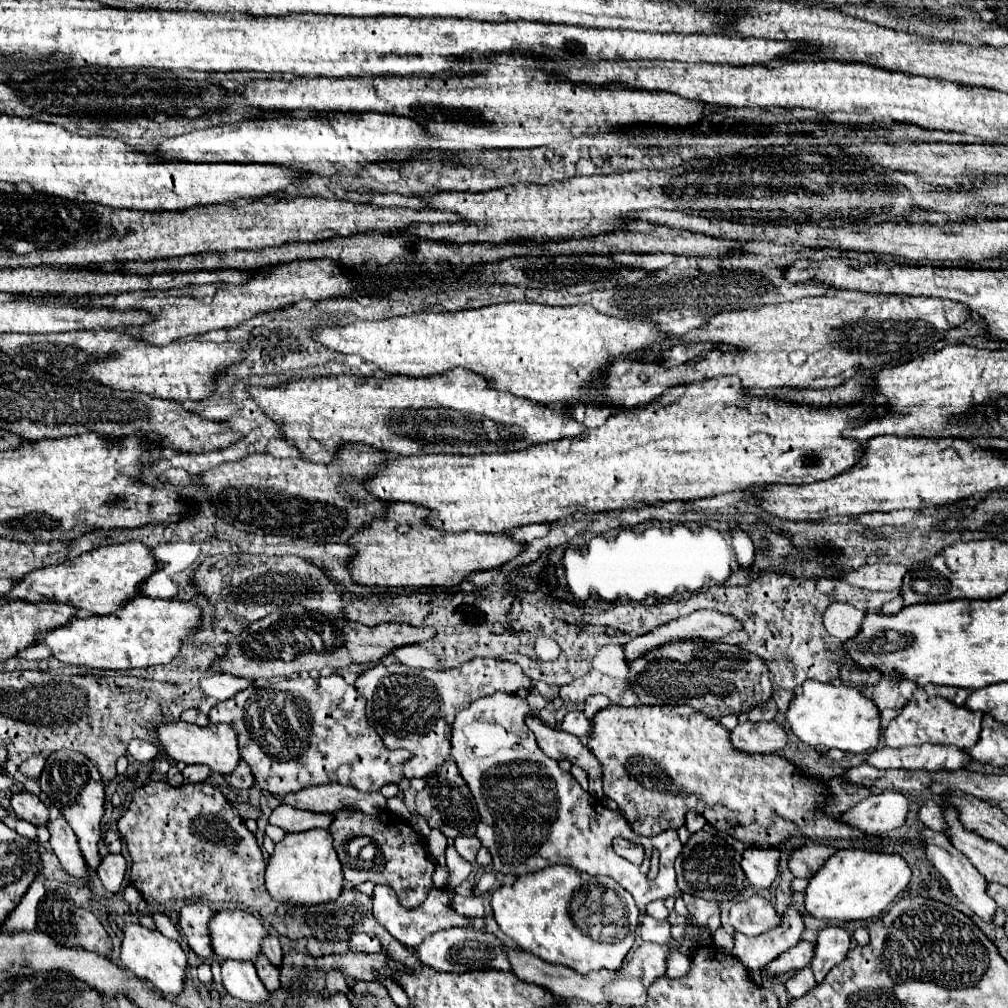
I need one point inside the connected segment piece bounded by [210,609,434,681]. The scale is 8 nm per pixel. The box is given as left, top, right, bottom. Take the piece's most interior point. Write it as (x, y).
(288, 642)

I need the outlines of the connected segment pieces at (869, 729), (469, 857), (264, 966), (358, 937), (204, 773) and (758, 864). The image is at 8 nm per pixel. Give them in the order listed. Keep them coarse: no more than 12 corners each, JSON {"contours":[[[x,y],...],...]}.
{"contours":[[[808,679],[786,711],[806,745],[874,751],[880,717],[858,689]],[[456,837],[454,847],[468,863],[482,847],[478,837]],[[260,953],[254,959],[260,981],[268,991],[280,987],[280,969]],[[366,933],[352,935],[352,951],[378,953],[380,943]],[[186,765],[184,783],[202,783],[210,769],[204,765]],[[748,847],[742,871],[766,889],[778,873],[778,849]]]}

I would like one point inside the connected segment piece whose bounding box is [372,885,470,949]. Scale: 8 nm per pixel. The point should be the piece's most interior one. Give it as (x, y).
(410, 926)

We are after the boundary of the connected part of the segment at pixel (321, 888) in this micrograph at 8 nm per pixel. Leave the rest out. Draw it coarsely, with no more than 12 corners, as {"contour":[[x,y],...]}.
{"contour":[[326,829],[286,833],[268,859],[266,889],[294,907],[342,891]]}

